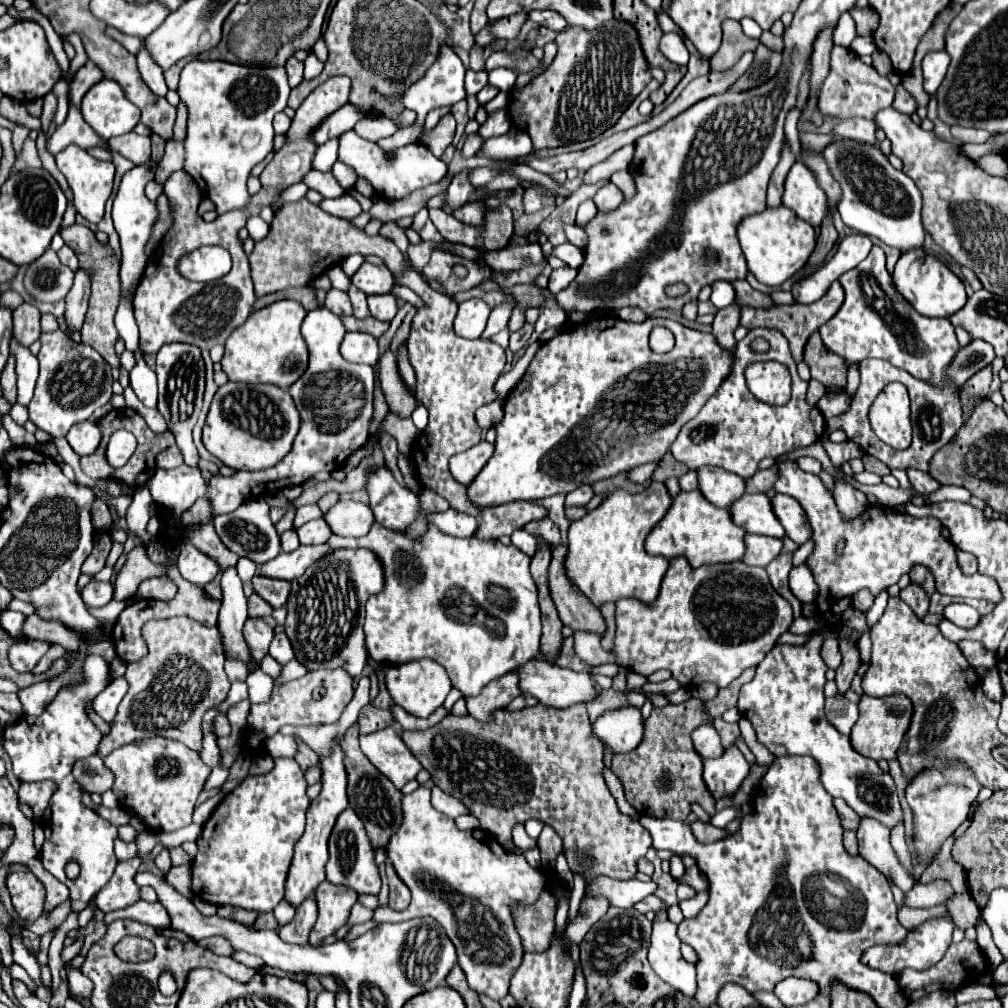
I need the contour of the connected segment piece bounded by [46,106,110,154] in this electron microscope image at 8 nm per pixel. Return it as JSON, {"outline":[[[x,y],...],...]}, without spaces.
{"outline":[[[70,106],[64,124],[56,128],[56,132],[54,132],[52,138],[48,140],[46,148],[48,148],[50,154],[58,154],[58,152],[60,152],[64,146],[68,146],[68,144],[76,144],[76,146],[80,146],[80,148],[84,148],[84,150],[94,148],[94,146],[100,146],[100,148],[110,150],[108,142],[106,142],[104,138],[100,138],[100,136],[84,122],[84,118],[82,118],[82,114],[80,114],[80,110],[78,110],[76,106]]]}

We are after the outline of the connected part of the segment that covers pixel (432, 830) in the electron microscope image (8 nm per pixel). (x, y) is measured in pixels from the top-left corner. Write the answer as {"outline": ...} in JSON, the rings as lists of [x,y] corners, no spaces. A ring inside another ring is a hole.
{"outline":[[[424,786],[402,798],[402,824],[390,836],[386,852],[396,874],[410,888],[412,902],[404,912],[376,910],[374,920],[402,922],[432,916],[452,940],[470,988],[492,1000],[508,996],[510,978],[524,956],[510,908],[514,904],[530,906],[540,898],[546,890],[544,872],[532,868],[522,854],[504,850],[480,828],[458,830],[452,818],[434,810],[430,790]],[[432,884],[438,884],[438,890]]]}

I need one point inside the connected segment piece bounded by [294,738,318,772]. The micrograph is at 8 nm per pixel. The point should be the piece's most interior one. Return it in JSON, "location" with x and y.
{"location":[306,758]}

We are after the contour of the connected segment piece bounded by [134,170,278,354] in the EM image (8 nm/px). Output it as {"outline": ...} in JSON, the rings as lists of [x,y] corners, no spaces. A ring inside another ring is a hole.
{"outline":[[[178,170],[168,178],[164,184],[164,194],[168,196],[172,210],[172,228],[164,234],[160,246],[148,258],[144,276],[140,278],[134,296],[134,316],[140,328],[140,348],[144,354],[154,354],[168,342],[186,342],[202,350],[210,350],[216,344],[224,344],[232,330],[244,324],[252,314],[256,294],[252,292],[250,264],[238,240],[238,230],[246,226],[248,216],[258,216],[264,206],[270,206],[278,192],[272,192],[272,188],[262,188],[256,196],[250,198],[248,208],[224,212],[214,222],[204,222],[198,216],[196,206],[202,198],[202,192],[184,170]],[[206,244],[218,244],[226,248],[232,256],[232,270],[224,278],[208,284],[182,278],[176,272],[178,258]]]}

